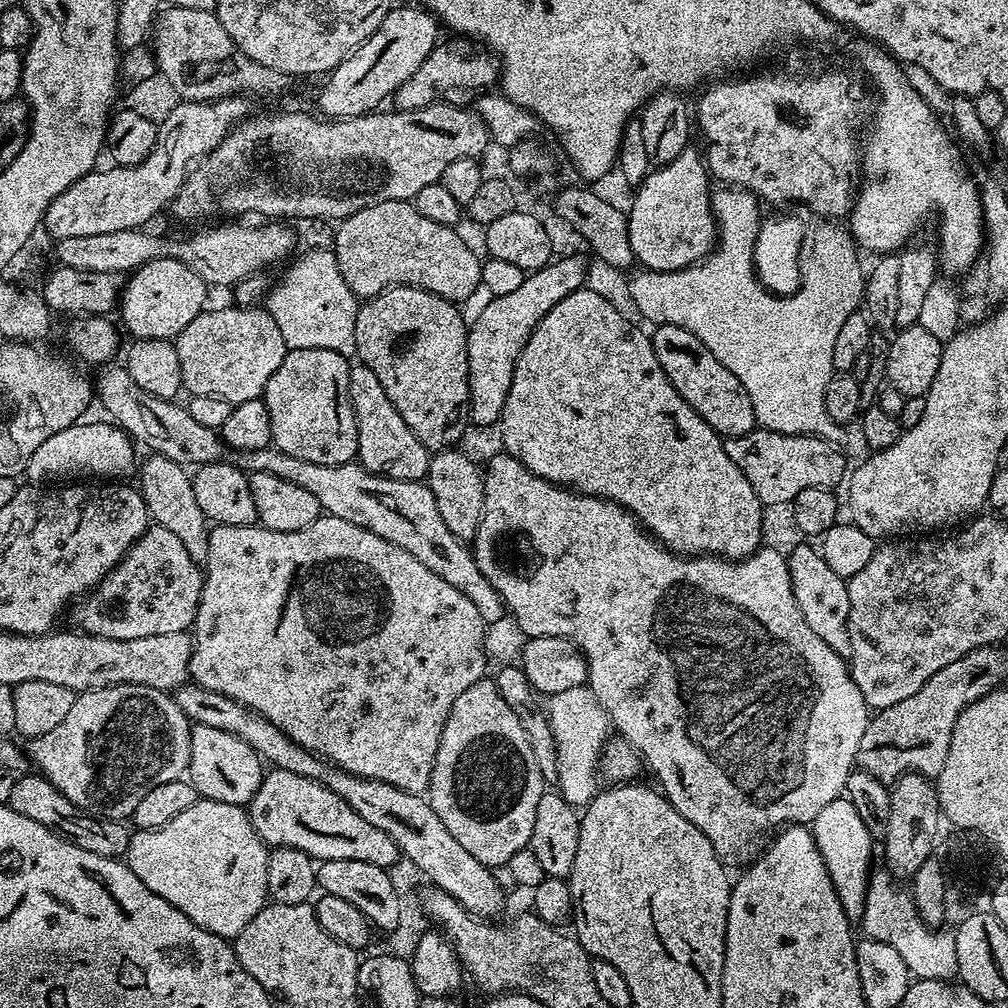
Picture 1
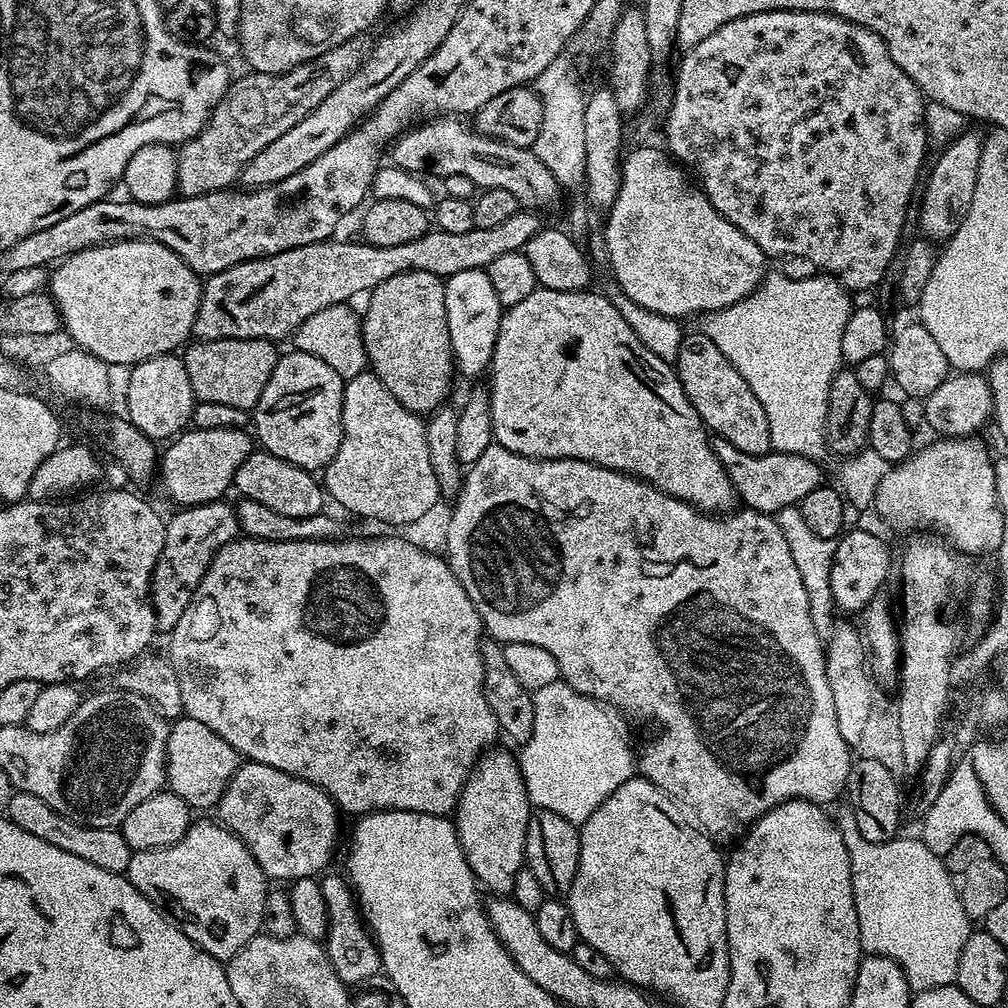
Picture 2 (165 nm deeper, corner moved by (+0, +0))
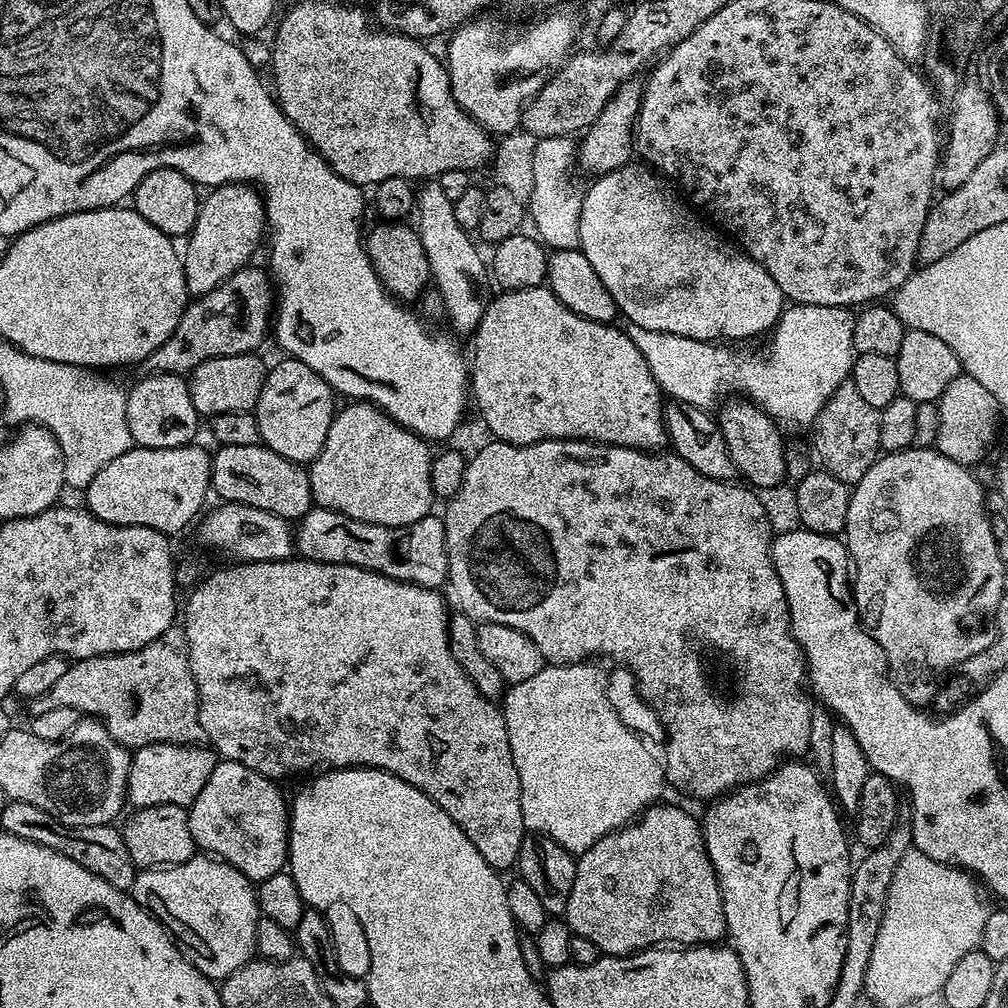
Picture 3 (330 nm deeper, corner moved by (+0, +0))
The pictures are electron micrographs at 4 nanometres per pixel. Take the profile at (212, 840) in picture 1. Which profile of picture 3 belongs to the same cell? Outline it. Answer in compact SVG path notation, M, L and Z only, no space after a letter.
M197 854L191 860L167 868L146 868L136 873L130 895L169 929L180 951L207 979L222 982L234 970L246 966L256 950L256 924L260 921L260 903L256 901L257 885L234 866L208 854Z

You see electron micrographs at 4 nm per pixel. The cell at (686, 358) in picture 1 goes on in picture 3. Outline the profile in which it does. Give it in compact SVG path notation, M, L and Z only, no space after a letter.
M740 398L733 400L736 400L733 404L725 403L719 409L721 412L720 416L718 412L718 423L722 430L722 438L726 442L726 450L737 473L741 477L745 476L743 479L753 489L778 487L780 483L785 483L788 474L788 458L786 447L784 448L784 436L780 433L781 425L755 404Z

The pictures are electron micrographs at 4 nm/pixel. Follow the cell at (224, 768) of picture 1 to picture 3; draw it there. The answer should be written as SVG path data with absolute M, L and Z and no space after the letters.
M151 744L135 749L128 775L127 803L133 809L167 804L188 808L198 798L202 786L206 786L217 759L211 747L200 744Z

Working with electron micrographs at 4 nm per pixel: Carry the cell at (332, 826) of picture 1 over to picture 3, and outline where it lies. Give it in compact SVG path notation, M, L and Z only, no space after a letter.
M217 759L206 786L188 808L190 834L197 849L224 860L253 882L285 871L290 804L276 784L273 777L258 774L242 762Z

